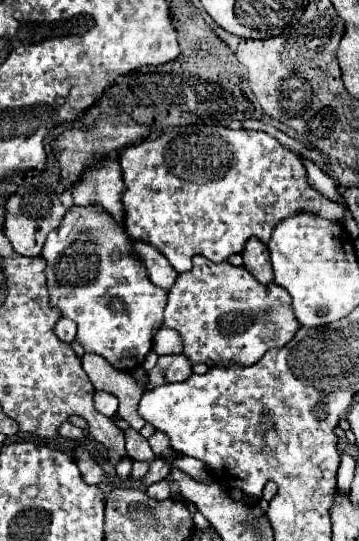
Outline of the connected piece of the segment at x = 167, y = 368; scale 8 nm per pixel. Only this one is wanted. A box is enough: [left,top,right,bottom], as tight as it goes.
[148,355,192,387]

